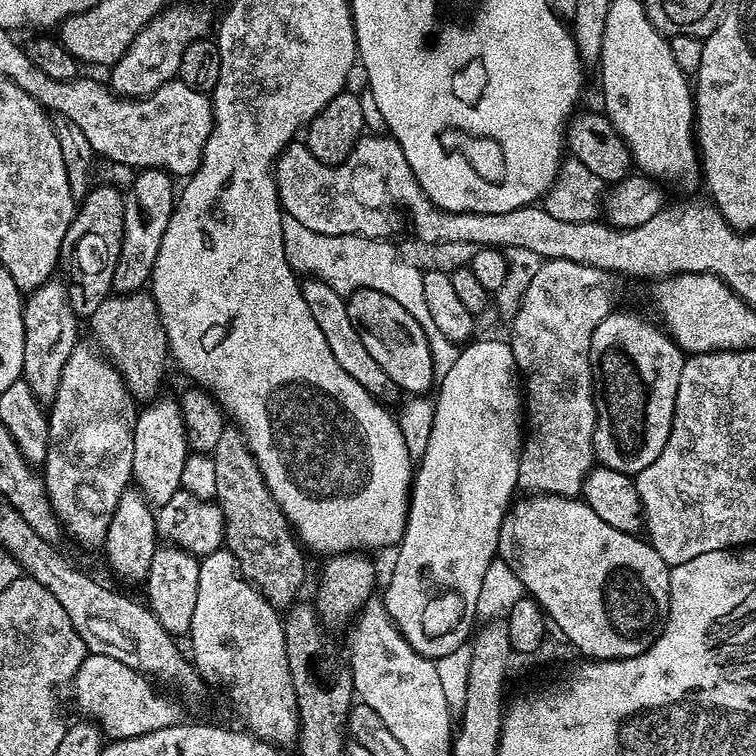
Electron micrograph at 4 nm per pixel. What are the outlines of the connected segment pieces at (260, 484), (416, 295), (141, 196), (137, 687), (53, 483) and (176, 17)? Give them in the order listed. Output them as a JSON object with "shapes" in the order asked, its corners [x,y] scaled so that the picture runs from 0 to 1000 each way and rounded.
{"shapes":[[[[298,563],[294,579],[288,579],[288,590],[283,590],[278,602],[288,642],[283,664],[294,675],[296,687],[296,725],[310,733],[323,763],[358,796],[361,804],[380,806],[396,790],[392,787],[402,772],[402,738],[381,687],[373,680],[368,664],[362,664],[341,611],[328,594],[328,581],[316,566]]],[[[377,283],[373,288],[373,320],[378,347],[388,360],[403,360],[403,366],[431,373],[437,384],[447,384],[447,389],[456,394],[476,381],[516,389],[516,394],[521,394],[532,410],[538,410],[548,419],[548,426],[569,430],[569,410],[563,410],[563,393],[558,390],[561,360],[550,356],[542,345],[533,344],[512,316],[491,317],[487,312],[468,310],[423,310],[399,299],[394,288]]],[[[192,222],[176,231],[175,242],[164,254],[164,308],[161,336],[156,336],[156,352],[151,352],[148,386],[187,385],[200,372],[204,347],[220,310],[220,299],[228,287],[228,276],[235,263],[234,250],[228,250],[229,234],[214,222]]],[[[136,865],[112,866],[103,892],[93,901],[94,910],[104,946],[126,955],[134,970],[148,979],[198,971],[241,952],[237,929],[216,921],[194,893]]],[[[102,454],[93,474],[87,474],[87,484],[82,484],[77,521],[62,541],[63,599],[56,628],[83,702],[111,725],[131,726],[156,659],[176,634],[173,612],[183,534],[143,472],[116,455]]],[[[233,5],[217,12],[212,20],[189,37],[172,56],[167,71],[151,86],[147,86],[148,106],[146,115],[156,127],[184,130],[204,124],[216,111],[234,104],[239,86],[241,69],[258,53],[276,46],[275,36],[282,36],[283,21],[270,11],[258,11],[254,5]]]]}

